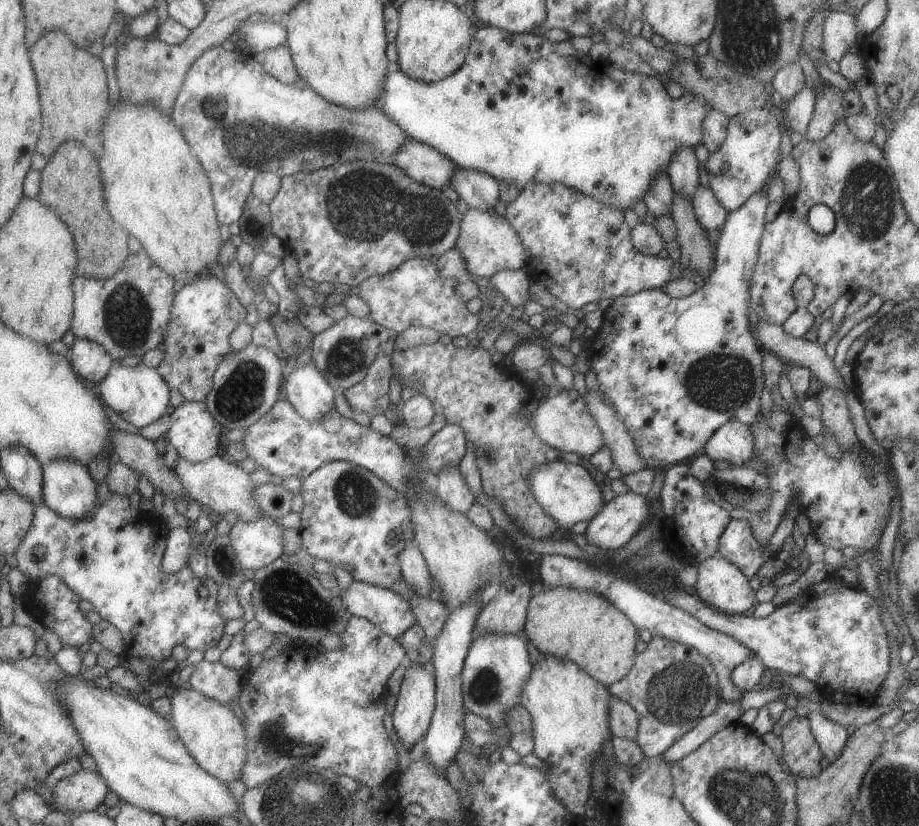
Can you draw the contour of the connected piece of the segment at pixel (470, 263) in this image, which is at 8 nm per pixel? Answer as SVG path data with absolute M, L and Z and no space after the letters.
M468 208L460 216L459 234L455 241L455 248L459 252L468 274L475 274L479 278L491 278L499 270L524 270L529 268L529 252L520 244L515 230L509 226L504 217L497 215L494 210L481 212Z

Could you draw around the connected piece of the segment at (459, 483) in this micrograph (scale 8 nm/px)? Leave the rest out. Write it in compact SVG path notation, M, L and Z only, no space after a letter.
M445 466L437 474L437 486L434 490L437 498L451 510L465 514L476 501L461 478L458 466Z

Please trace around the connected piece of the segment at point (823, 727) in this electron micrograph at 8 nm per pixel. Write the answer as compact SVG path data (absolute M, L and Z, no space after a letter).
M814 707L808 711L806 717L811 728L811 734L813 734L821 754L829 763L835 762L848 737L846 728L836 722L831 722Z

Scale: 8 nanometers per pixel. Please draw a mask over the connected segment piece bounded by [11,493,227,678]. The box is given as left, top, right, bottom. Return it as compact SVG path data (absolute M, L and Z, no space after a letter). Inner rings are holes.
M113 493L109 496L109 500L104 502L97 501L97 504L95 504L95 510L93 510L93 512L89 512L89 516L87 516L87 518L83 518L83 520L67 520L67 518L63 518L63 516L55 514L55 512L50 508L47 508L42 502L39 502L34 505L34 515L33 520L31 521L31 526L28 528L28 533L25 534L23 540L21 540L19 548L15 549L15 556L13 557L11 564L16 566L28 582L37 580L37 578L43 578L43 576L47 576L49 574L55 574L55 576L57 576L57 578L59 578L59 580L61 580L61 582L63 582L71 592L75 592L81 600L87 600L87 602L89 602L93 607L92 610L97 612L103 621L107 621L119 630L120 636L123 640L123 651L118 654L121 654L122 656L124 654L127 658L136 658L143 662L143 664L147 664L147 666L149 666L149 672L151 672L155 678L166 678L171 672L160 671L159 663L167 660L167 658L171 656L171 650L173 650L175 645L183 645L190 651L200 650L201 652L205 652L205 650L210 646L217 646L217 641L223 635L223 622L226 622L227 619L219 616L219 613L217 612L218 586L215 582L211 582L209 578L205 578L205 580L195 578L195 574L191 572L191 569L188 566L183 566L179 572L174 573L167 573L161 570L161 559L165 550L165 540L168 528L166 527L165 521L161 515L149 514L148 517L149 520L147 520L147 518L139 518L139 511L129 506L128 498ZM36 546L42 547L44 549L44 553L42 558L34 557L34 560L31 561L30 558L33 556L31 550ZM200 587L207 589L208 594L206 598L202 598L198 595L197 589Z

